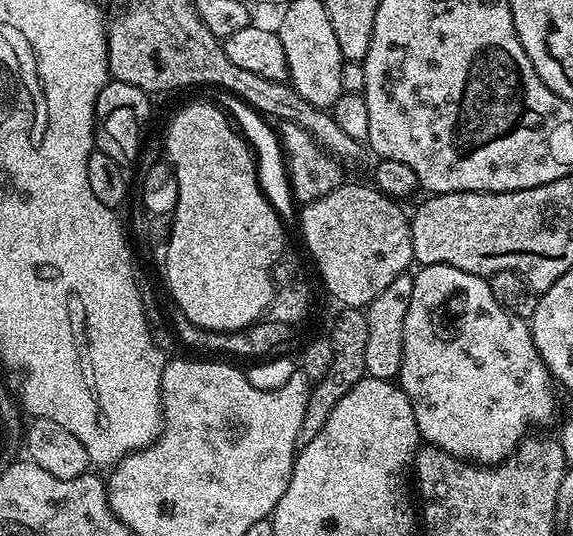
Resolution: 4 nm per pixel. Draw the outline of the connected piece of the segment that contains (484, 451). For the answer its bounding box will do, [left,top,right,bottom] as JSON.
[399,265,557,465]

